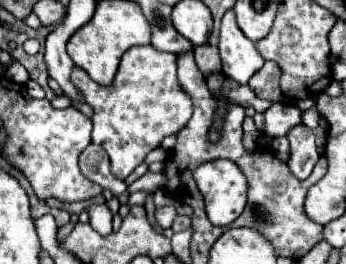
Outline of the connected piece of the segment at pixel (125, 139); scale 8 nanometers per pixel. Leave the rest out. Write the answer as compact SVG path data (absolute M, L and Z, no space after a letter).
M150 44L148 46L134 46L124 52L118 74L116 74L112 86L108 86L108 88L96 84L82 68L74 68L72 82L84 94L86 102L94 108L92 142L104 146L104 150L110 156L112 174L120 180L124 180L138 164L142 164L146 154L160 146L164 136L176 134L186 124L186 120L190 120L190 114L192 114L192 102L184 94L184 90L178 86L178 80L176 80L176 56L170 52L160 52Z

